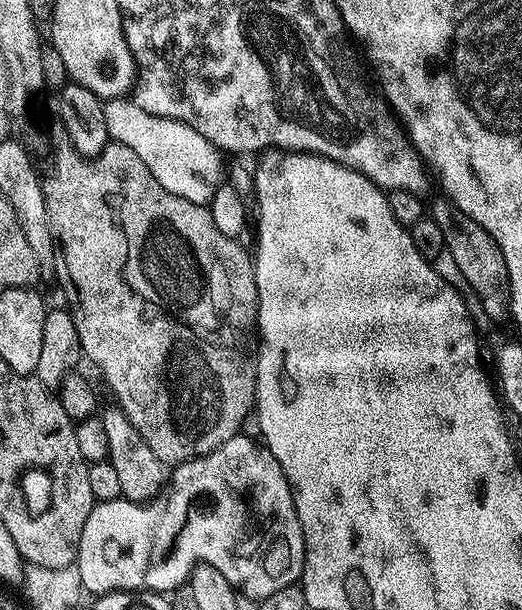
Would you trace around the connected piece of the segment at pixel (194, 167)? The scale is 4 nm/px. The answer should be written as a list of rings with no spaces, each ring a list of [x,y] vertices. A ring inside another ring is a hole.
[[[128,97],[108,99],[105,102],[105,119],[110,139],[131,148],[131,152],[147,164],[147,172],[151,172],[151,176],[155,176],[167,192],[175,192],[175,196],[183,196],[183,200],[203,206],[213,199],[217,189],[223,185],[227,166],[221,163],[222,151],[203,140],[195,128],[179,120],[151,116]]]

